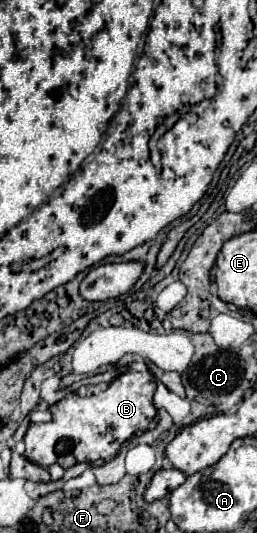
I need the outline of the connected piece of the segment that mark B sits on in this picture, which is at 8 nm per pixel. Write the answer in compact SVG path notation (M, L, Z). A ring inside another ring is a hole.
M132 368L108 384L80 386L78 390L70 392L62 404L50 406L50 412L54 414L52 422L32 424L28 428L24 436L26 458L44 468L50 464L62 464L64 468L70 468L70 458L76 462L114 458L120 446L128 442L136 432L146 430L156 416L156 408L152 404L154 390L156 378L148 370L136 372ZM60 442L64 442L64 446L60 446Z

